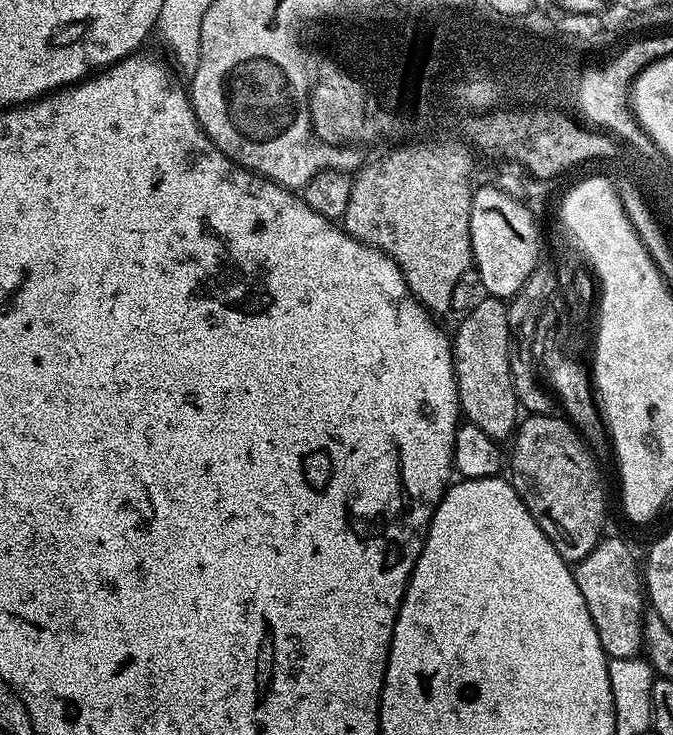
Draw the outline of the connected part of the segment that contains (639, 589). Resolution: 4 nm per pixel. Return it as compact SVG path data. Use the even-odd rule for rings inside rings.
M611 534L605 535L575 565L578 590L586 598L586 610L594 618L594 630L598 630L598 642L613 660L640 656L644 643L642 613L645 611L646 588L642 583L641 565L636 565L636 556L624 540ZM644 603L644 604L643 604Z

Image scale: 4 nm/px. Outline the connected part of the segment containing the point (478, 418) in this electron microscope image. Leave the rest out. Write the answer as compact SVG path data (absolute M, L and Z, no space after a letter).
M487 296L472 314L459 321L458 326L456 336L454 332L452 338L452 361L455 363L461 413L467 423L478 426L481 437L492 442L507 441L515 433L518 423L516 387L509 366L508 304L501 297Z

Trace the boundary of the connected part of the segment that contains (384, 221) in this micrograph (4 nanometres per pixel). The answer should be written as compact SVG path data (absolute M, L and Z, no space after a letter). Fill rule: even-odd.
M404 142L389 147L392 149L377 160L369 159L355 173L350 190L350 206L346 206L342 227L355 240L385 252L402 270L409 292L422 307L433 314L448 314L452 310L454 286L462 274L473 267L470 242L473 153L460 142L434 143Z

